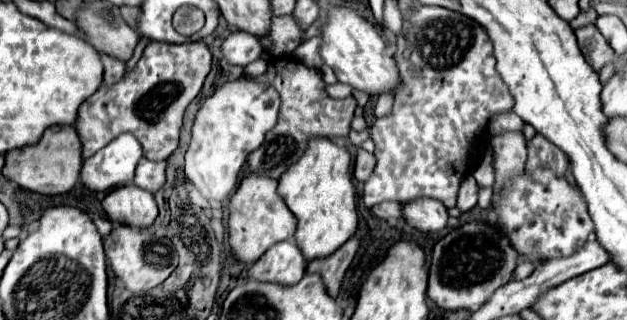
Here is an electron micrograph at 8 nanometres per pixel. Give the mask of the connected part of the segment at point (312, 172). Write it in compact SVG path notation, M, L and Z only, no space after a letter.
M311 137L303 157L279 179L279 195L297 217L295 243L307 261L327 257L337 251L357 231L355 187L349 177L351 153L327 137Z

